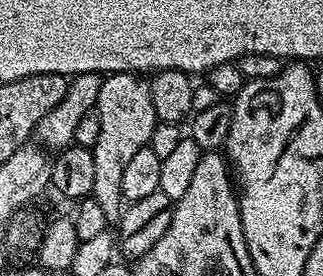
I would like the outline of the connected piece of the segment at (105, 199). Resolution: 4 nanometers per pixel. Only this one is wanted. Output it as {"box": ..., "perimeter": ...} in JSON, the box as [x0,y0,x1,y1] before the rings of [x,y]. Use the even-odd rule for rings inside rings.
{"box":[91,74,158,216],"perimeter":[[[106,74],[101,79],[99,100],[95,107],[99,116],[99,140],[91,147],[95,156],[95,188],[92,197],[108,216],[120,215],[123,209],[121,181],[131,156],[139,148],[148,146],[151,132],[155,132],[158,121],[155,104],[151,104],[151,88],[139,74]]]}

